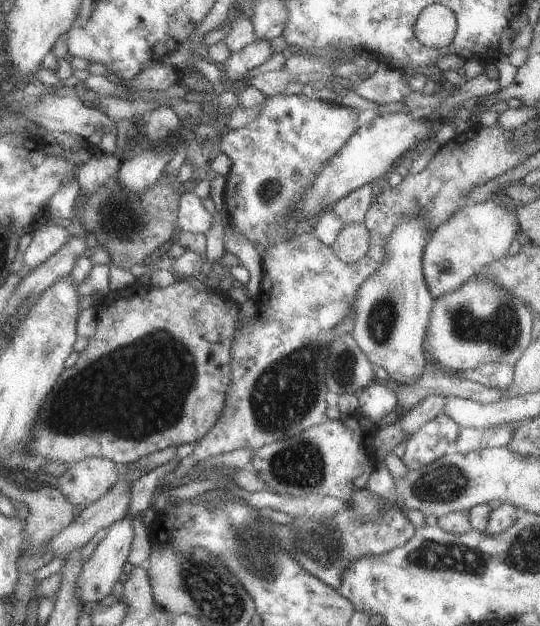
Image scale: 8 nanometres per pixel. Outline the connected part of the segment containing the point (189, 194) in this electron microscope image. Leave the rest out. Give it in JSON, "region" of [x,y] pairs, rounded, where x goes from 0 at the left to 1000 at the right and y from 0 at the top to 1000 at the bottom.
{"region":[[[341,304],[326,332],[326,364],[356,374],[381,374],[393,361],[393,345],[378,335],[374,323],[356,304]]]}

